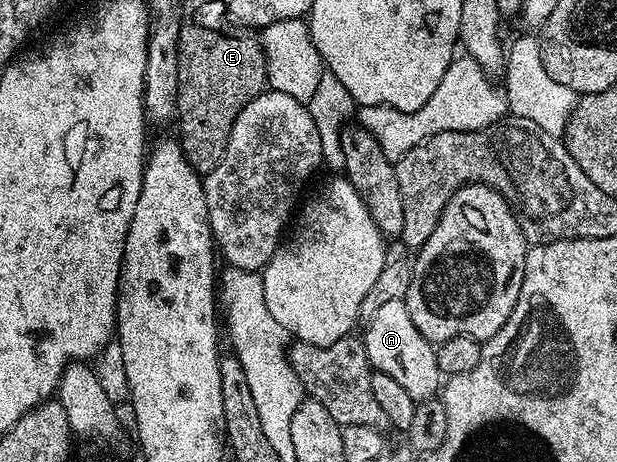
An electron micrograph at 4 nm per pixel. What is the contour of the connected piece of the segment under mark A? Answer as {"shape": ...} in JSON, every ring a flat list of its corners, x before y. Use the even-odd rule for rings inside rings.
{"shape":[[389,300,381,304,371,318,366,319,367,331,361,334,367,353,367,361,378,373,393,376,409,396,416,402,436,397,441,390,441,375,437,368,435,346,417,332,417,326,409,316,409,308,404,300]]}

